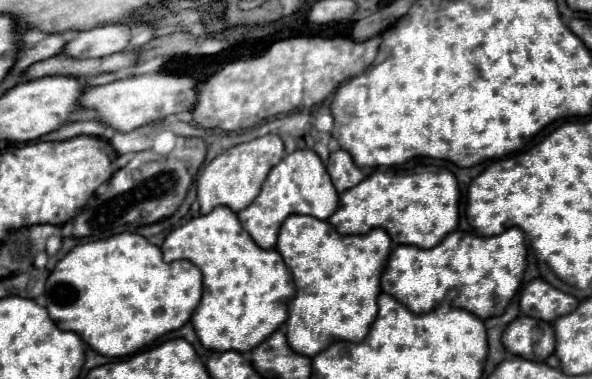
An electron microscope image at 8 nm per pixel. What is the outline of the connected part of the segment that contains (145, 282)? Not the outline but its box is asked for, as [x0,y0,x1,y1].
[46,232,202,358]

